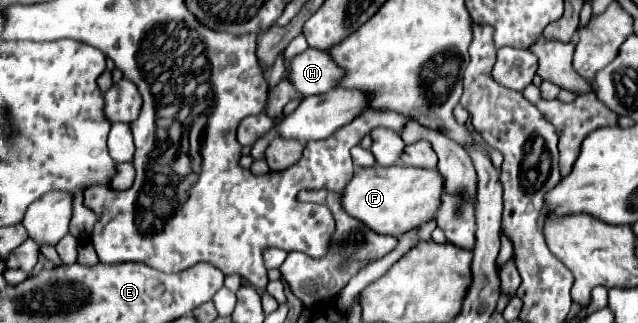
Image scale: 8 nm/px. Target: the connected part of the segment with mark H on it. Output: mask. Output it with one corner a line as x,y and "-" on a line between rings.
306,48
302,54
292,58
286,80
296,88
298,94
302,94
302,98
308,98
332,90
334,76
338,76
334,60
330,60
322,50

